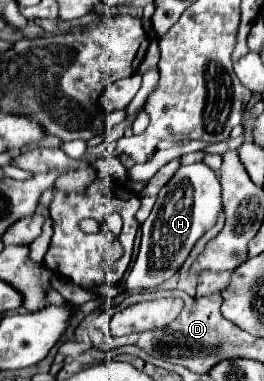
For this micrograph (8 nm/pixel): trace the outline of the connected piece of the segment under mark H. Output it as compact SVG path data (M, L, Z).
M192 163L180 167L174 173L174 177L160 189L150 217L142 223L140 253L124 285L98 285L92 287L92 292L98 297L113 299L122 292L158 287L162 281L176 275L180 265L186 261L190 249L194 247L194 243L210 227L214 227L220 211L222 211L222 189L218 175L204 163Z

